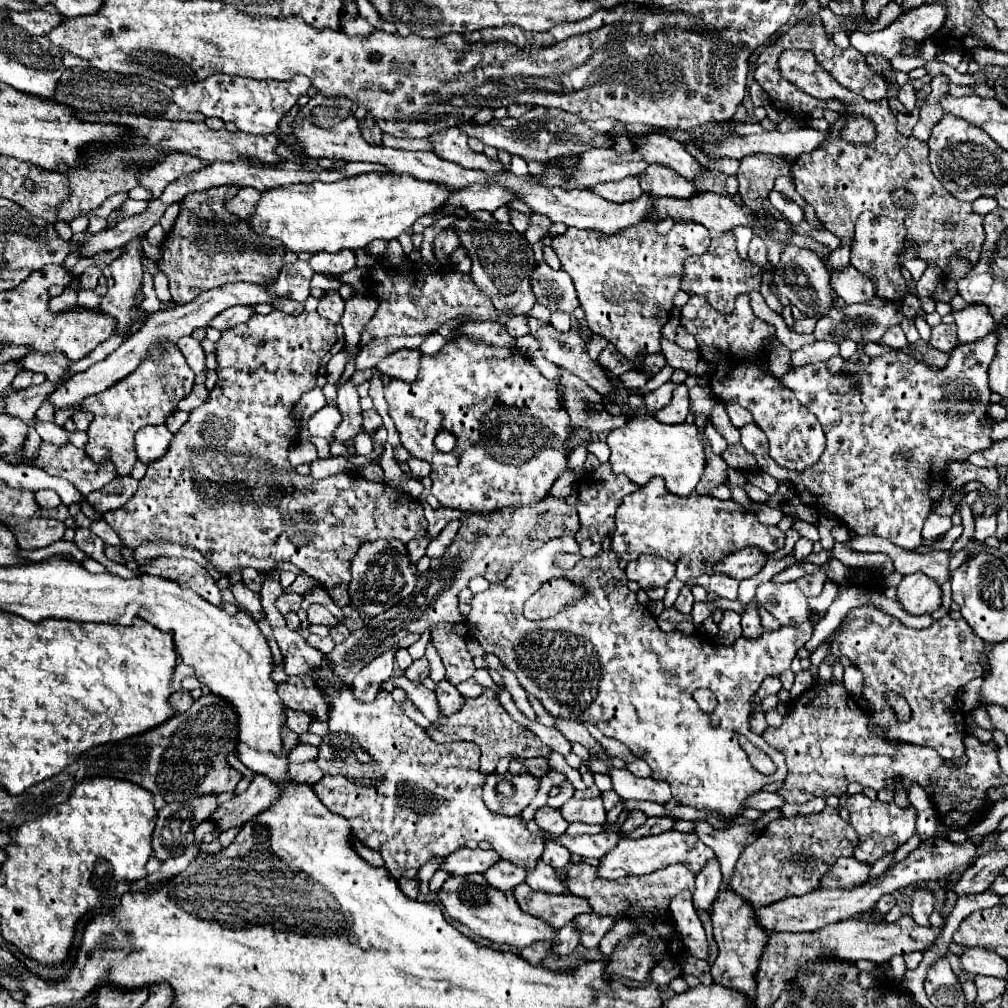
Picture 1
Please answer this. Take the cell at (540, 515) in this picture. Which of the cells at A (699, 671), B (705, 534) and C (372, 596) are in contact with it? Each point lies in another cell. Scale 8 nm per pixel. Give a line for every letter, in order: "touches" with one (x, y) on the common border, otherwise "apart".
A: touches (531, 551)
B: apart
C: touches (401, 601)

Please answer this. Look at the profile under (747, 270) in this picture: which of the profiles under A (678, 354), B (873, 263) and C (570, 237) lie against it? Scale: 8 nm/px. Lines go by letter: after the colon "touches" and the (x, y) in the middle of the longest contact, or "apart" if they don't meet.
A: apart
B: apart
C: touches (693, 255)

